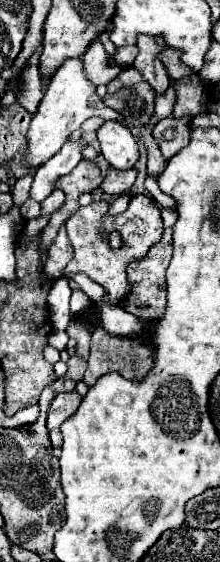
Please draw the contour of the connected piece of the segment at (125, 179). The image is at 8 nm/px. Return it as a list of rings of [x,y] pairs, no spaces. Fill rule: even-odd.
[[[108,166],[108,172],[106,172],[106,178],[102,182],[102,190],[108,192],[108,194],[124,194],[132,188],[136,180],[136,168],[132,170],[116,170],[112,166]]]

